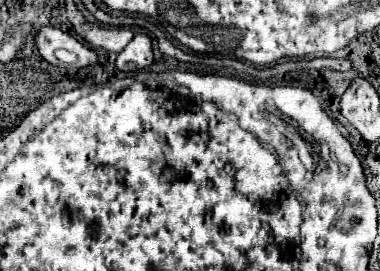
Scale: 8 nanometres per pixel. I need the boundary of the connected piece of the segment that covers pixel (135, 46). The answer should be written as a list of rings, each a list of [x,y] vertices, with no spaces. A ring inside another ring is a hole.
[[[142,32],[134,34],[130,44],[116,58],[116,66],[122,72],[138,72],[148,68],[152,62],[154,62],[152,40],[148,34],[142,34]]]

